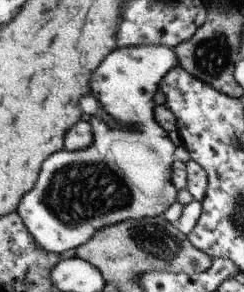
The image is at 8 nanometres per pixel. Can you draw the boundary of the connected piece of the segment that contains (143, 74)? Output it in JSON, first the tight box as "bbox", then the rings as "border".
{"bbox":[16,45,178,254],"border":[[[146,45],[146,46],[127,46],[122,48],[113,49],[95,68],[93,75],[91,75],[90,93],[93,94],[99,103],[103,106],[103,111],[106,111],[107,115],[111,116],[111,119],[115,121],[115,127],[108,127],[103,119],[98,116],[90,116],[88,122],[90,123],[93,141],[89,147],[84,150],[75,151],[75,153],[69,153],[69,151],[59,151],[59,153],[53,153],[49,155],[39,168],[35,183],[33,187],[29,188],[20,199],[17,204],[16,212],[19,214],[21,221],[27,228],[27,231],[31,234],[31,237],[36,241],[38,248],[44,249],[48,252],[56,254],[63,253],[67,249],[75,249],[77,246],[84,244],[97,230],[105,226],[115,225],[119,222],[126,222],[127,220],[138,220],[145,218],[154,218],[155,216],[163,215],[164,211],[175,201],[177,197],[177,190],[171,183],[172,161],[174,146],[173,143],[167,137],[168,132],[161,129],[155,119],[153,118],[153,95],[158,91],[159,80],[167,73],[172,67],[178,64],[178,59],[174,48],[168,48],[158,45]]]}

